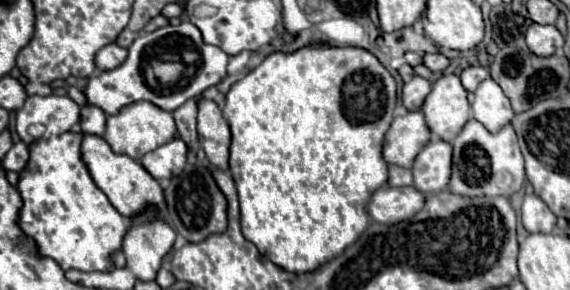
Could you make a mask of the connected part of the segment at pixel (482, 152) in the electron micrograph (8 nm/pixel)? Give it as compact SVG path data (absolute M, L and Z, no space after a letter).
M470 120L454 140L450 192L458 196L512 196L524 186L524 158L514 128L508 124L498 134L490 134L480 122Z

